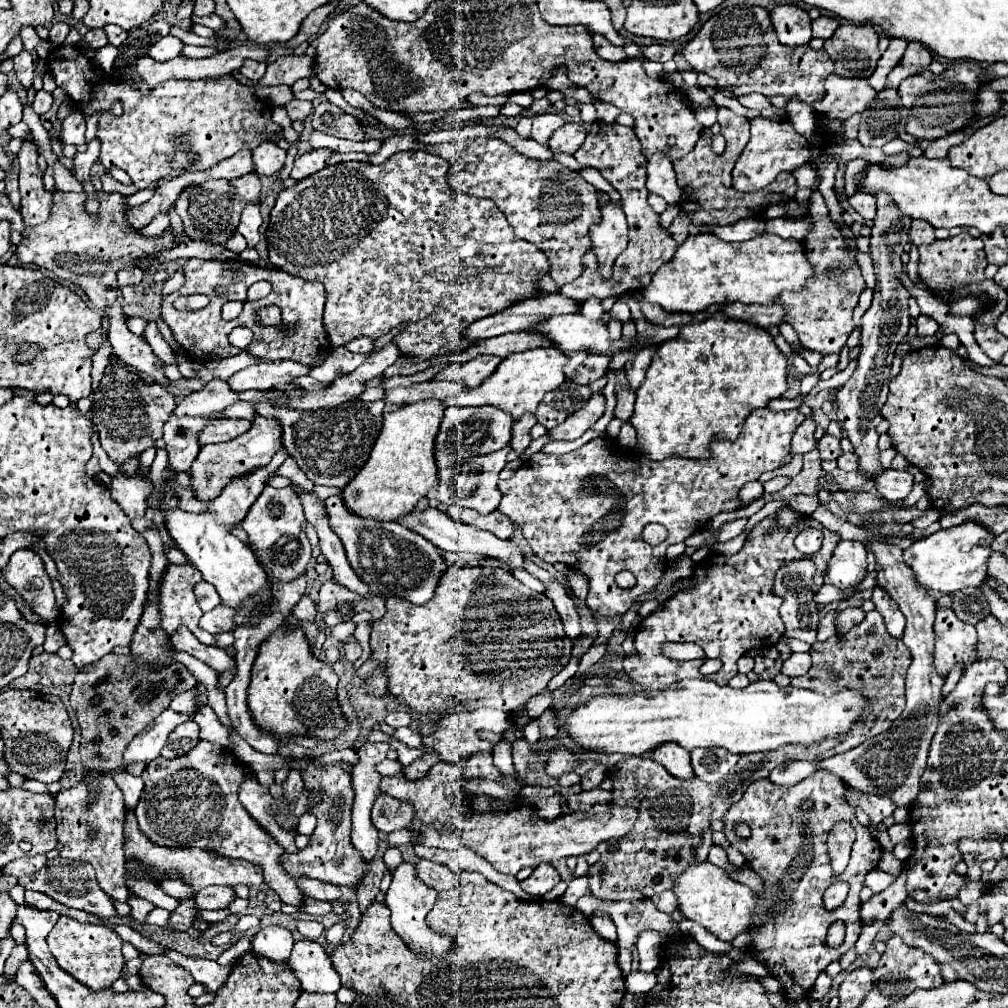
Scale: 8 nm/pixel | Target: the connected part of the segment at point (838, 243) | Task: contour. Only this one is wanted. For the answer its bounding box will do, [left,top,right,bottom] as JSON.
[779,220,865,354]

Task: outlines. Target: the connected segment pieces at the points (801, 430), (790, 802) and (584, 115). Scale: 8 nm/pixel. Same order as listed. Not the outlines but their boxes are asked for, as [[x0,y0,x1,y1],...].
[[791,418,817,456],[723,770,881,1000],[578,103,596,124]]

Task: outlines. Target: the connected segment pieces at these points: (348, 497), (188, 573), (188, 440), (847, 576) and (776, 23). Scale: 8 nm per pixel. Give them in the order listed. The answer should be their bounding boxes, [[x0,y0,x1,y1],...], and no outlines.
[[343,398,445,520],[157,564,215,646],[163,416,215,470],[825,540,867,588],[771,4,811,46]]

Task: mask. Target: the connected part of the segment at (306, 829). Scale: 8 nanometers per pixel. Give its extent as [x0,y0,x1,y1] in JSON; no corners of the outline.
[297,812,317,836]

